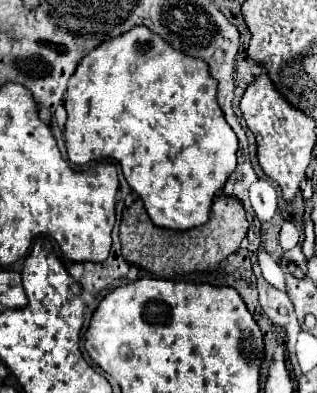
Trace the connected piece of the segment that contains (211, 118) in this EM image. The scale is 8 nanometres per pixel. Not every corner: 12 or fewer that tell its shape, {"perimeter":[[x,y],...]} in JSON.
{"perimeter":[[146,26],[68,80],[68,160],[156,226],[208,220],[238,136],[204,60]]}

